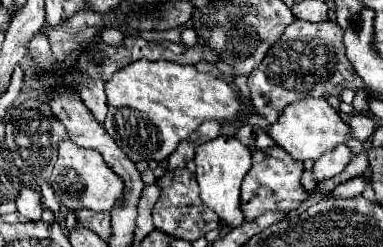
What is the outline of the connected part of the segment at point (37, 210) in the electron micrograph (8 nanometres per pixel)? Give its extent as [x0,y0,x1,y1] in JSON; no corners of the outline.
[17,188,43,220]

